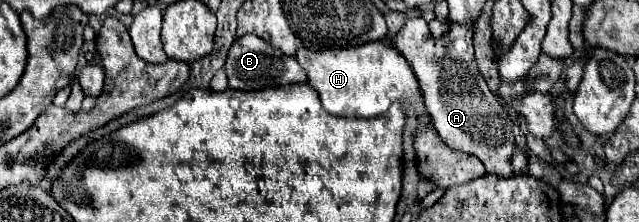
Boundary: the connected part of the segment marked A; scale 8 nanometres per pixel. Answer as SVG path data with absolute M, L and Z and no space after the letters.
M414 17L398 33L394 47L408 59L412 71L416 73L426 109L432 117L438 137L454 151L478 157L488 173L510 177L514 153L512 119L500 105L500 99L488 89L484 77L476 67L472 37L472 25L452 23L452 29L446 37L434 39L424 19Z

